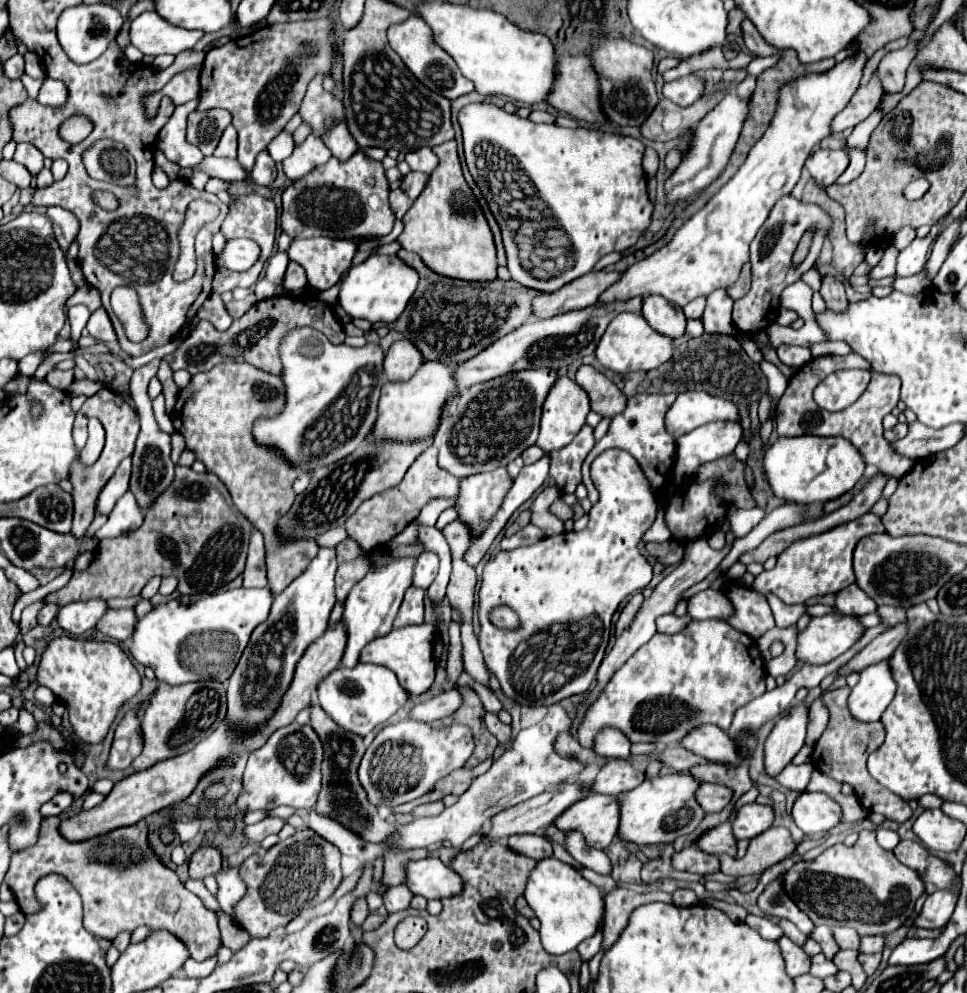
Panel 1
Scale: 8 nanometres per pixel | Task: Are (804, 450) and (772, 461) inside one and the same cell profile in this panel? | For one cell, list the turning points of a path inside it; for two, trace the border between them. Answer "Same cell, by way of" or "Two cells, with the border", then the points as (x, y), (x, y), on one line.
Same cell, by way of (790, 467)

